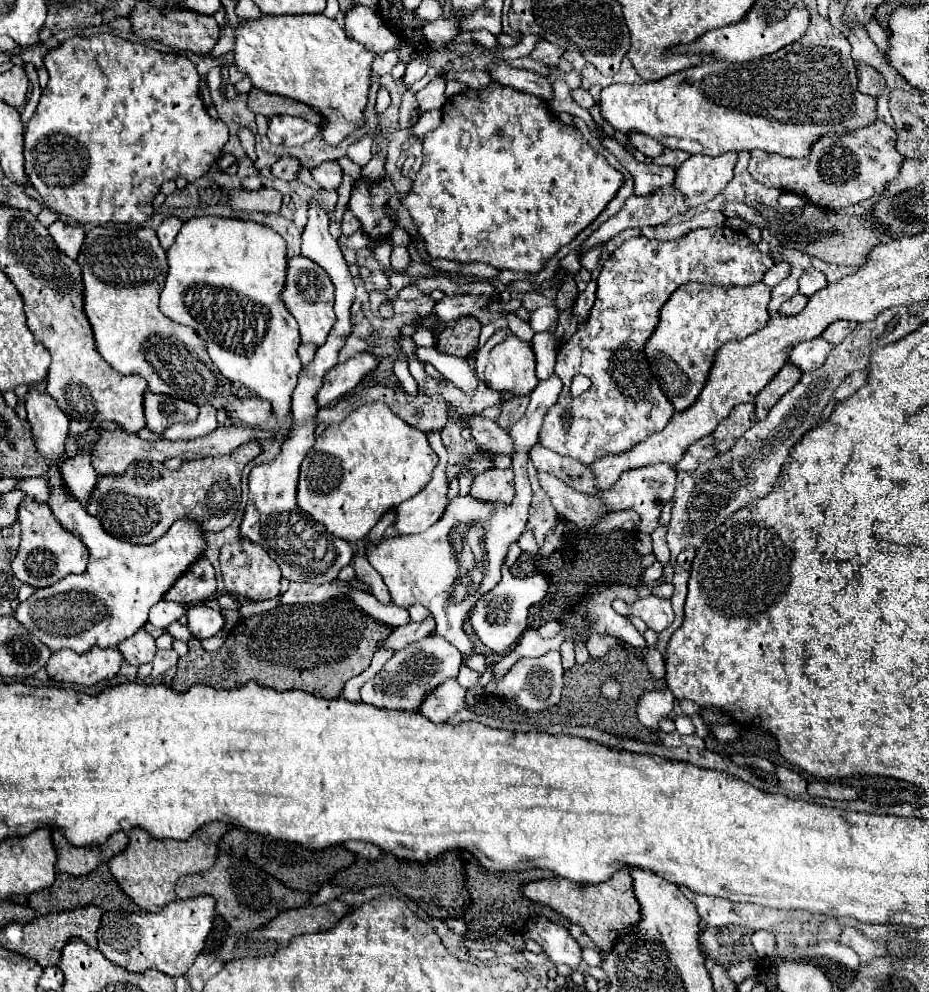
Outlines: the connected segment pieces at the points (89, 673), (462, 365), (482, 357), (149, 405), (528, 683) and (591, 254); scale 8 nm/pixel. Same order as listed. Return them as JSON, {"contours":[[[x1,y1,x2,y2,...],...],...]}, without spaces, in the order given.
{"contours":[[[94,647,88,653,76,653,72,649,58,651,50,657,46,671,54,681,68,681,76,685,94,687,100,681,112,679,124,663,118,649]],[[416,347,416,355,418,359,432,363,446,379,450,379,464,393,470,393,470,395,474,393,478,381,476,381,474,369,468,365,466,359,444,355,436,347]],[[500,329,494,333,484,347,476,351,476,375,498,393,512,393,514,397,522,397,534,391,538,385,536,377,536,359,530,343,518,339,510,329]],[[148,391,144,395,144,415,148,421,148,429,164,433,174,423,194,421,198,417,198,407,176,397,156,395]],[[548,651,542,657,524,657,520,659,508,673,506,677,498,683,496,695,506,697,510,701,516,701,522,709,528,711,544,711,560,701,560,691,564,687,564,667,560,661,558,651]],[[600,245,598,247,592,247,588,253,584,253,582,255,582,259,580,259,580,265,582,265,582,269,588,269,588,271,592,271,596,265,598,265,598,259,600,259]]]}

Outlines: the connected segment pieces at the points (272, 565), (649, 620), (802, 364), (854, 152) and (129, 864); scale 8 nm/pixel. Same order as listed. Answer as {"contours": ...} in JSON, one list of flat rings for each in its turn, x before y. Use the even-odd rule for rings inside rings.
{"contours":[[[236,539,234,543,228,543,220,551,220,567,224,575,224,585,228,593,240,595,250,601,266,601,280,595,280,569,276,561,256,543,250,543,246,539]],[[648,595,640,601,636,601,631,607,621,599,615,600,612,606,616,612,625,617,629,615,640,617,656,633,664,631,674,619,670,599,662,599,662,597,654,597,654,595]],[[820,337,812,339,812,341,804,341,798,343,790,355,788,355,788,363,792,363,794,367,798,367,802,373,812,371,816,367,820,367,824,363,824,359,828,357,828,353,832,351,832,345]],[[874,121,864,129,844,135,824,135,804,159,770,157,772,155,768,153,752,151,748,171,758,183,796,193,824,209,842,209,882,195,886,191,886,183,898,175,904,159,896,151,896,131,884,121]],[[208,823,200,827,188,841,174,841,174,839,154,839,144,833,144,829,130,831,128,847,108,861,108,867,124,893,142,909,156,913,168,903,176,901,174,885,182,875,192,875,200,871,212,869,218,857,218,841,226,833,226,823]]]}

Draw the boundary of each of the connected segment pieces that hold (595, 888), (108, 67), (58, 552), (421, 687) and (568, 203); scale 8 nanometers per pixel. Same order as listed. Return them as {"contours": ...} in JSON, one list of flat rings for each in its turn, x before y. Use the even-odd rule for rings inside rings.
{"contours":[[[622,867,620,871,616,871,616,875,612,875,612,879,598,885,578,885,568,879,554,877,554,879,532,881,522,889,522,893,536,903,552,907,554,911,568,917,572,923,582,925,584,933,602,951,612,951,616,939,624,931,630,931,640,921,640,903,636,903,628,867]],[[94,35,94,37,74,37,66,43,62,43,58,49,52,49,46,59,44,65,50,73,50,81,46,85,46,89,42,91,40,103,32,115,32,119,28,121,26,133,24,133,24,159,26,159,26,175,30,177,34,189,42,195,42,199,46,201,48,209,68,215,72,219,76,219,80,225,106,225,106,223,132,223,132,225,142,225,146,223,154,209,152,209,152,201,154,197,160,193,160,185,164,181,170,179,178,179,184,177,186,181,196,181,200,177,204,177,212,163,216,161,216,157,220,155,222,147,228,141,228,127,224,121,216,121,208,115,200,93,198,93,198,83,200,83,200,75,196,71,196,65,184,57,184,55,174,55,174,53,160,53,152,47,146,47,142,43,132,43,114,35]],[[24,497,24,503,18,511,18,523,22,527,22,539,16,557,12,559,12,573,32,587,50,587,52,583,64,579,70,573,82,573,88,563,88,549,84,543,72,535,70,531,64,531,58,519,54,519,52,509,48,505,32,503,30,497]],[[440,635,424,637,408,647,396,651,392,659,376,673,374,679,366,681,360,689,360,697,364,703,380,707,380,709,396,709,396,711,412,711,420,709,420,703,446,679,457,677,462,663,461,653]],[[490,83,486,87,480,89,470,89,464,93,458,93,454,97,450,97,444,107,442,107,442,123,424,135,424,149,422,149,422,169,418,171,414,183,412,183,412,191,406,197,400,197,402,205,408,207,420,237,426,241,426,251,430,253,430,257,434,259,448,259,448,261,456,261,456,263,488,263,496,269,510,269,510,271,526,271,526,273,536,273,544,267,544,263,554,257,554,253,568,245,580,231,584,231,604,209,606,205,616,197,618,189,624,185,624,177,620,171,616,171,612,165,608,165,608,161,596,153,588,141,582,137,582,133,578,131,578,127,568,127,564,125,554,113,552,109,546,105,544,99,536,97,536,95,528,95,524,91,506,87,506,85,498,85,498,83]]]}

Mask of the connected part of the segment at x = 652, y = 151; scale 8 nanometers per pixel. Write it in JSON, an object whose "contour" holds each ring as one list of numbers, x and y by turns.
{"contour":[[630,133,628,139,630,139,630,145,634,149,638,149,640,153,644,153,646,157,656,157,656,155,660,155,664,151,664,145,660,145,656,139,652,139,652,137,644,135,644,133]]}

